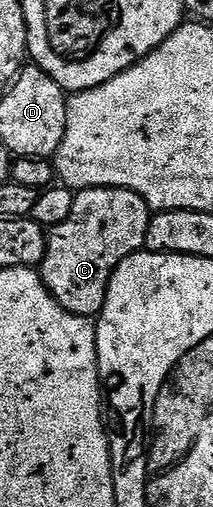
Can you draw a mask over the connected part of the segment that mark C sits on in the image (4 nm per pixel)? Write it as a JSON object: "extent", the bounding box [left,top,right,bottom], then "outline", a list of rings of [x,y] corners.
{"extent":[41,186,152,319],"outline":[[[98,186],[92,190],[78,191],[73,212],[69,212],[69,220],[50,227],[45,260],[41,267],[43,282],[57,300],[57,304],[82,318],[94,319],[102,312],[109,280],[121,260],[140,253],[146,247],[152,213],[144,198],[137,196],[137,192],[132,190],[122,190],[116,186]]]}

